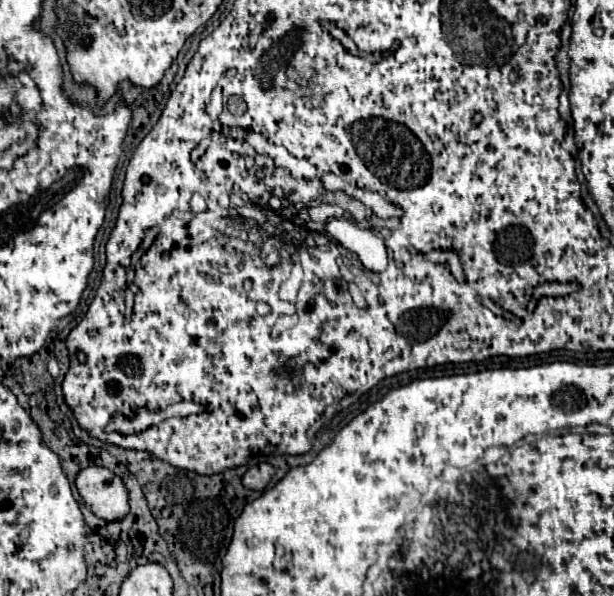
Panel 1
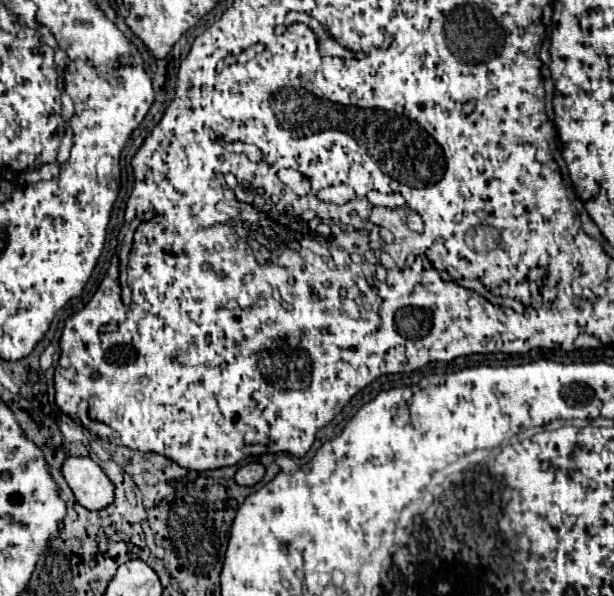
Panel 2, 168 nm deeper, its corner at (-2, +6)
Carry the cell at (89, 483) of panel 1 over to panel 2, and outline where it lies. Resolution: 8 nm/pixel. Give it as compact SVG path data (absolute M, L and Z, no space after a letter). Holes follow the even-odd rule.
M68 457L62 473L80 505L90 511L106 509L114 501L114 485L90 457Z

